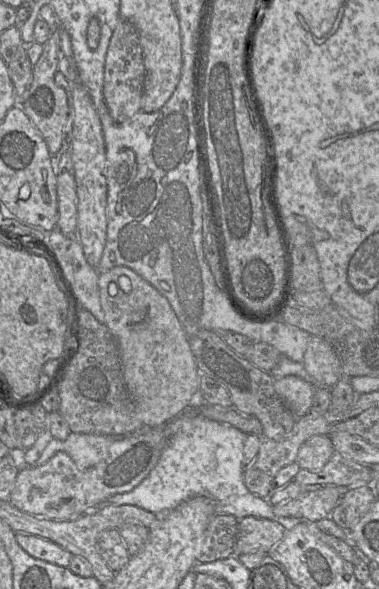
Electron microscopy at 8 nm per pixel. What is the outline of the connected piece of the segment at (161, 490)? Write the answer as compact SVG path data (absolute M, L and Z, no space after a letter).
M191 408L167 423L170 441L156 466L134 489L109 497L103 505L133 505L162 514L193 497L203 496L213 501L216 514L228 514L237 519L253 516L278 522L273 505L250 493L243 482L243 448L247 434L230 424L207 419Z

